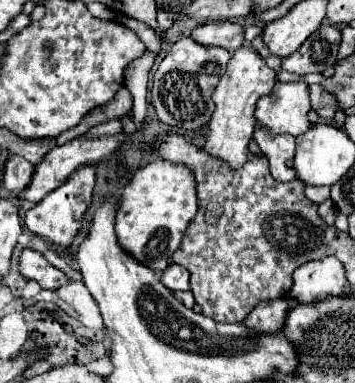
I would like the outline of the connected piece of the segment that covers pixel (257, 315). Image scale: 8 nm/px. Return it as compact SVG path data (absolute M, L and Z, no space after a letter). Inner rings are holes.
M284 297L274 299L274 301L262 301L248 313L248 317L244 319L244 325L252 331L276 333L282 329L284 315L288 313L290 307L292 303L286 301Z

